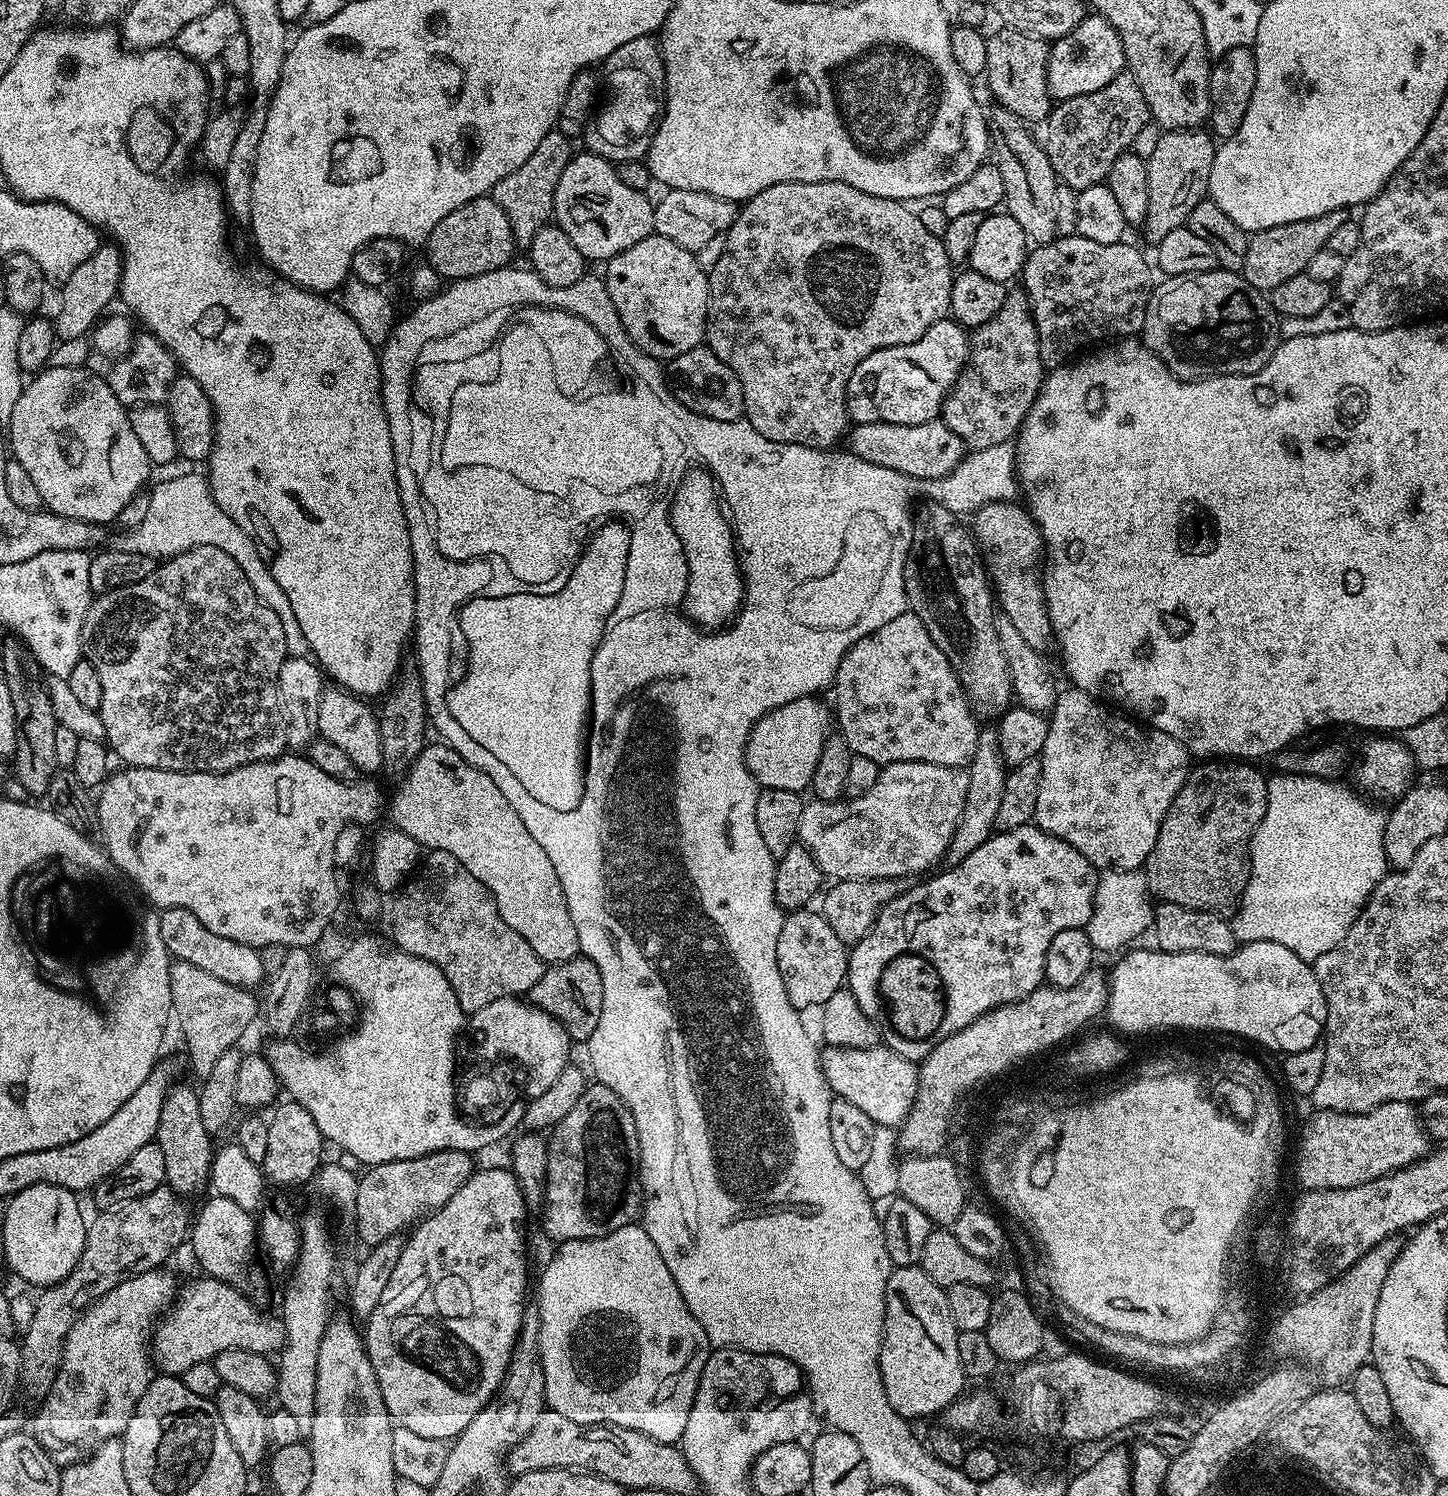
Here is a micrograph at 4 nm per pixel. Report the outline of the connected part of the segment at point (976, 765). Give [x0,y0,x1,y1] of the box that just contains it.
[946,727,1006,865]

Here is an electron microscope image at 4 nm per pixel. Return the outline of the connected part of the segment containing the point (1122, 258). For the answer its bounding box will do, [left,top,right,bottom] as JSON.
[1022,234,1153,369]

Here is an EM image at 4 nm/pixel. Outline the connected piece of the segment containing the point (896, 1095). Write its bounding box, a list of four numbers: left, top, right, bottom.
[820,1046,920,1129]

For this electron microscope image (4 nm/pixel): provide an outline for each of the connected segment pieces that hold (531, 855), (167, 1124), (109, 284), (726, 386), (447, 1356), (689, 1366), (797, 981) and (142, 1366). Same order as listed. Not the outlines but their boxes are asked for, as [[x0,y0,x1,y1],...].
[[391,743,578,965],[154,1084,214,1192],[54,242,124,341],[666,346,744,422],[363,1167,530,1442],[534,1222,710,1444],[778,910,849,1010],[30,1270,178,1466]]

